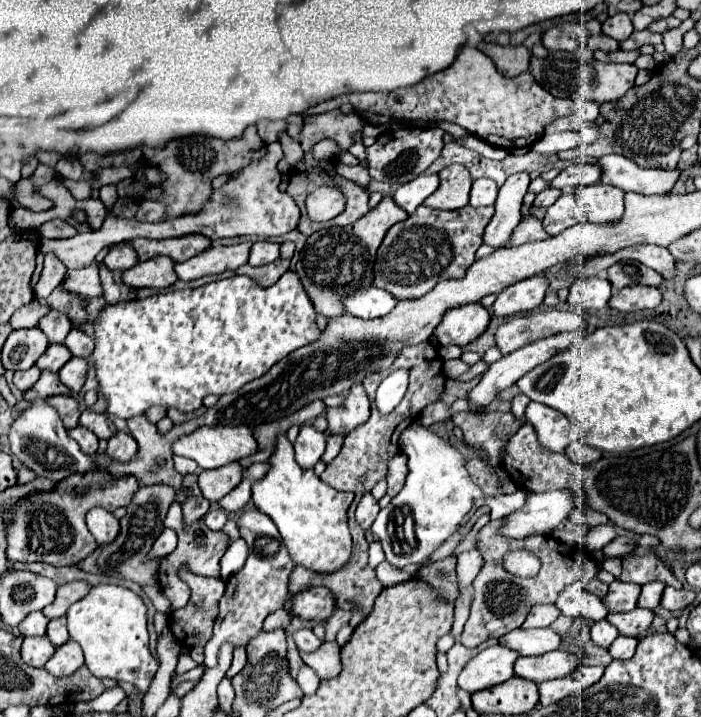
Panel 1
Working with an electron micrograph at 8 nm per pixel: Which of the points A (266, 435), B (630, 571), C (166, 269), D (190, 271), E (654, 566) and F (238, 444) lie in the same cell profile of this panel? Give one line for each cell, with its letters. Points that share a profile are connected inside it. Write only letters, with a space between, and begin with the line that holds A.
A
B E
C
D
F

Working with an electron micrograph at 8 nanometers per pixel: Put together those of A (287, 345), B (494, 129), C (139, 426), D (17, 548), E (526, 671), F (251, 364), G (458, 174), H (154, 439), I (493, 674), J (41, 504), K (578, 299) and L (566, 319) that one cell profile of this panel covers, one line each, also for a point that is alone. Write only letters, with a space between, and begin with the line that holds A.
A F
B
C H
D J
E
G
I
K
L

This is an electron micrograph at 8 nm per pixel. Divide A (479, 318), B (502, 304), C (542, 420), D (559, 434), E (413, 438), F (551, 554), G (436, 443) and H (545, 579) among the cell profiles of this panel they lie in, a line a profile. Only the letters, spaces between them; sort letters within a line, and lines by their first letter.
A
B
C D
E G
F H

